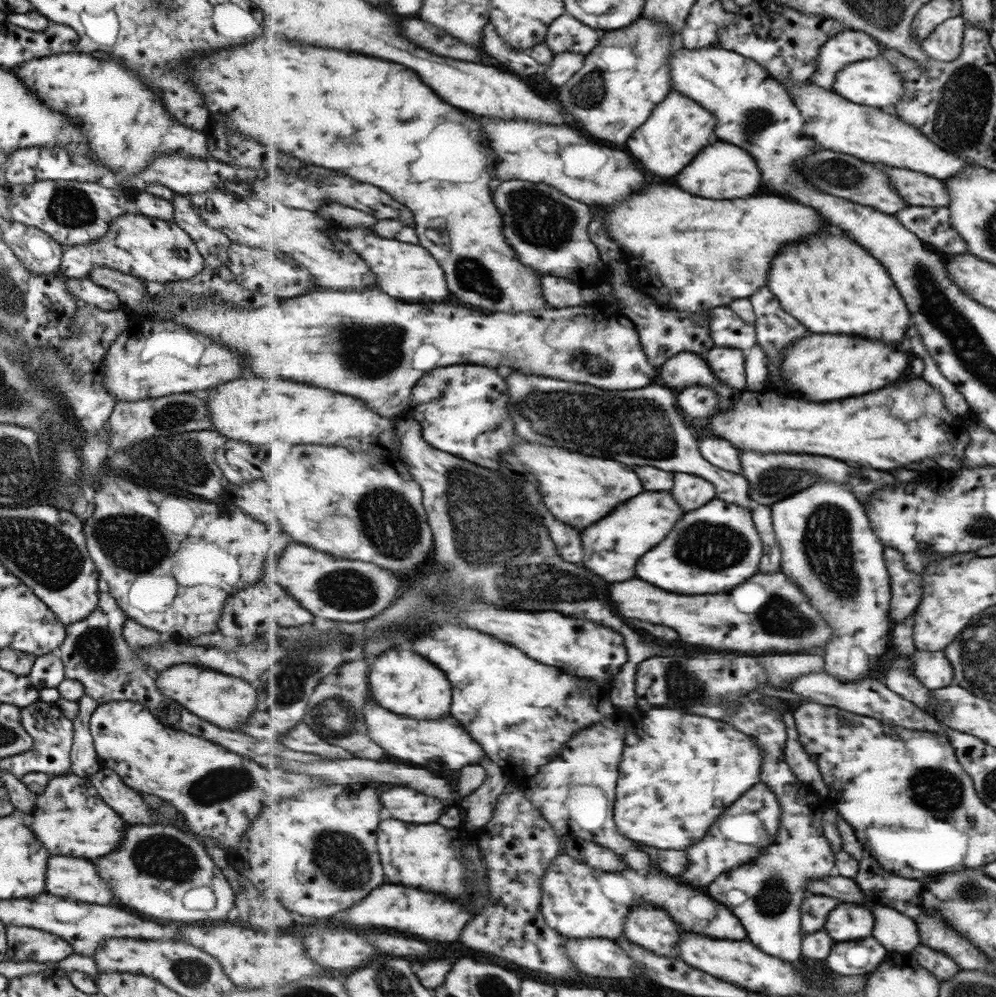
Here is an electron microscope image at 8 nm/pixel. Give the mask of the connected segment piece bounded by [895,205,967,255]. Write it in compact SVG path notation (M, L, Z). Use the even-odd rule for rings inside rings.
M909 205L895 215L936 252L945 255L967 252L965 241L949 224L947 207Z

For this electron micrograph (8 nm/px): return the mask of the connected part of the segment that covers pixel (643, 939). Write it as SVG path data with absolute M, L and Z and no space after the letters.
M645 904L627 915L624 936L653 954L675 957L679 956L677 934L681 930L677 926L667 910Z

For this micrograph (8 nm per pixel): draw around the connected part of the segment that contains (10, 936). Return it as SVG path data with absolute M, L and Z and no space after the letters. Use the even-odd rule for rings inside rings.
M9 926L5 930L7 944L5 958L13 962L55 962L73 954L71 946L57 936L45 934L41 930Z

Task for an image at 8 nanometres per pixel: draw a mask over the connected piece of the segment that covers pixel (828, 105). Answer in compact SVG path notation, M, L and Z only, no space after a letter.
M812 81L800 85L783 85L805 119L806 135L824 149L855 155L875 164L883 163L919 171L940 181L953 177L961 169L973 165L962 158L955 158L954 154L943 150L937 143L931 142L931 139L927 140L927 135L916 126L905 122L890 110L855 104L831 89L817 86Z

